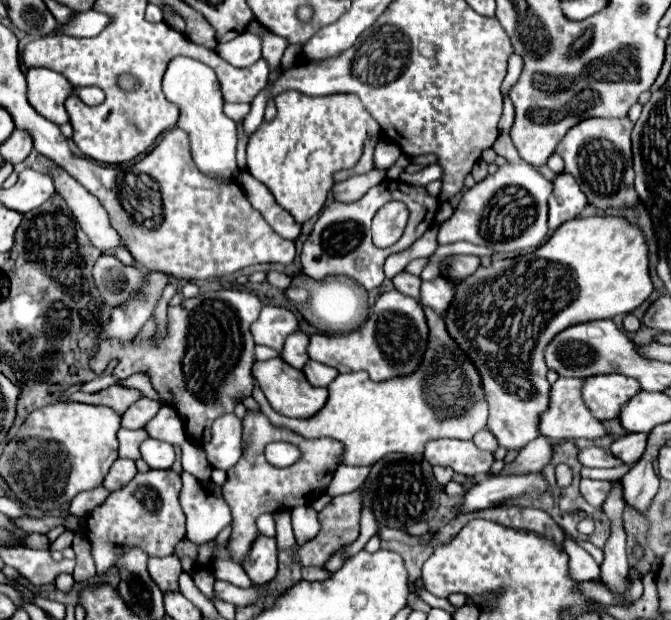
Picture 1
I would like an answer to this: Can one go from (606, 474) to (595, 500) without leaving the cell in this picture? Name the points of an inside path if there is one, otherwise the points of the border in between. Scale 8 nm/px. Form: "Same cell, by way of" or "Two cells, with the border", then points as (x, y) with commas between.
Two cells, with the border (582, 479), (601, 481), (607, 480), (611, 482)

